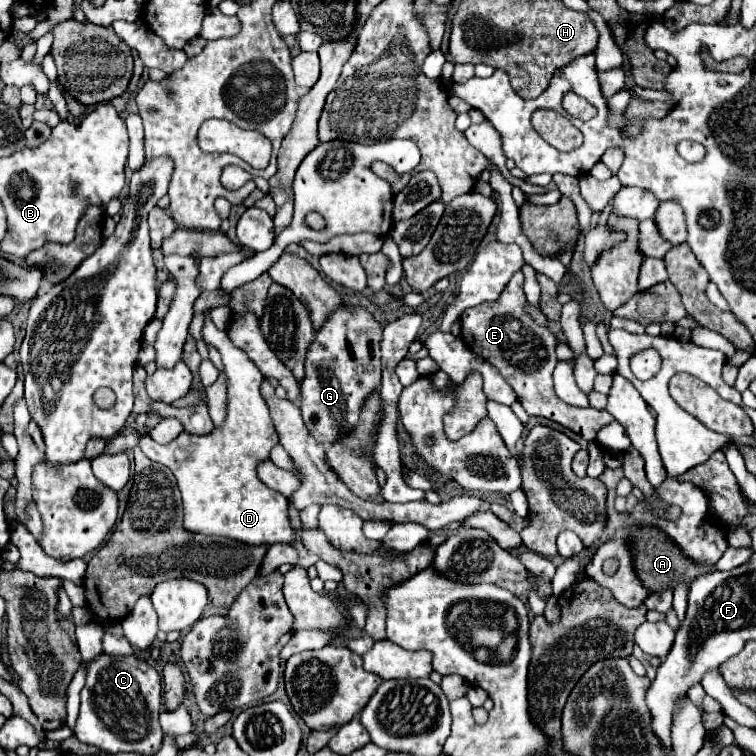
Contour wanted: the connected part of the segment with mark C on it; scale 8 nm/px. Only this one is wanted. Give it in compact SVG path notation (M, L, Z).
M102 653L88 665L88 677L82 689L80 715L74 735L82 743L96 745L110 753L158 753L162 745L162 731L158 725L160 705L162 677L154 667L138 657L110 657Z

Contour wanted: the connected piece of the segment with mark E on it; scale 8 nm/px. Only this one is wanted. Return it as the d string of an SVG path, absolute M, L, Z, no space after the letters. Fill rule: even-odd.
M518 271L494 303L482 303L478 307L466 309L460 315L462 321L462 339L464 343L486 361L490 361L496 369L500 369L502 377L512 385L518 395L518 401L528 411L528 415L546 417L556 421L586 441L594 441L598 429L608 425L614 417L610 413L594 409L594 407L570 407L560 401L554 393L552 385L552 371L558 363L556 359L556 337L548 331L538 327L530 315L524 311L526 295L524 295L524 273Z

